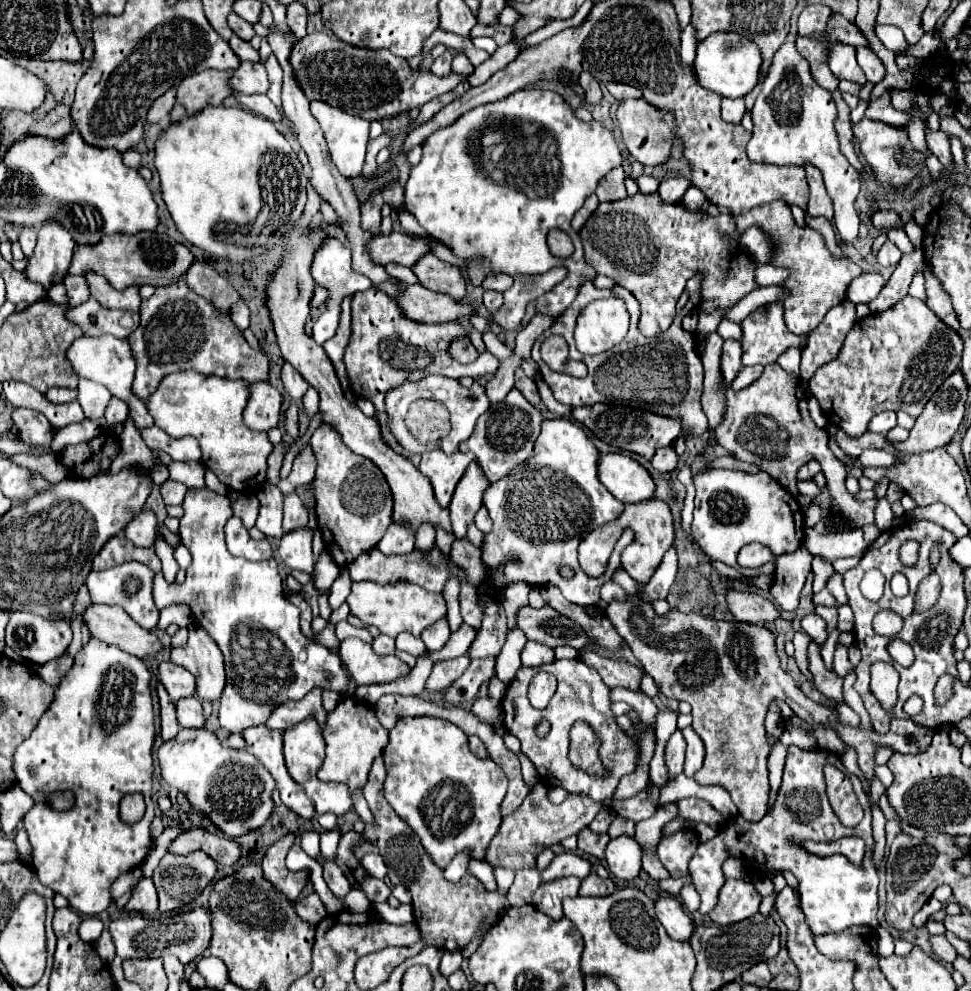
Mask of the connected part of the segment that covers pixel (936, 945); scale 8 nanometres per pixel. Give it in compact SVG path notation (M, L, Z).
M935 936L933 938L933 952L939 956L943 962L953 962L955 960L955 948L947 942L945 936Z

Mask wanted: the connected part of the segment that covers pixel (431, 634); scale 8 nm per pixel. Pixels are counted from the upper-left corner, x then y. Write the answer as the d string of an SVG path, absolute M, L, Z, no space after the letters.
M443 618L443 620L435 622L433 626L425 628L423 634L421 634L421 640L425 642L427 650L433 652L433 650L441 650L441 648L447 644L449 636L451 636L451 632L449 632L449 624L447 624L447 618Z

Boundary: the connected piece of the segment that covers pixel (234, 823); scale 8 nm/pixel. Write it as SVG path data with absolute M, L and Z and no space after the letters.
M201 728L179 730L175 740L165 742L159 752L161 774L167 784L185 794L193 812L205 816L227 838L239 838L261 830L273 812L273 776L247 750L225 746L213 732Z

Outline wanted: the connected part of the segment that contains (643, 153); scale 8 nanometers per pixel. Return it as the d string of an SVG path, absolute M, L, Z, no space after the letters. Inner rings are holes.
M643 98L623 100L617 110L617 122L627 150L637 162L641 162L643 166L655 166L655 164L663 164L669 158L669 150L675 140L675 132L673 132L675 118L671 116L671 112L659 112L651 108L651 104L647 104Z

